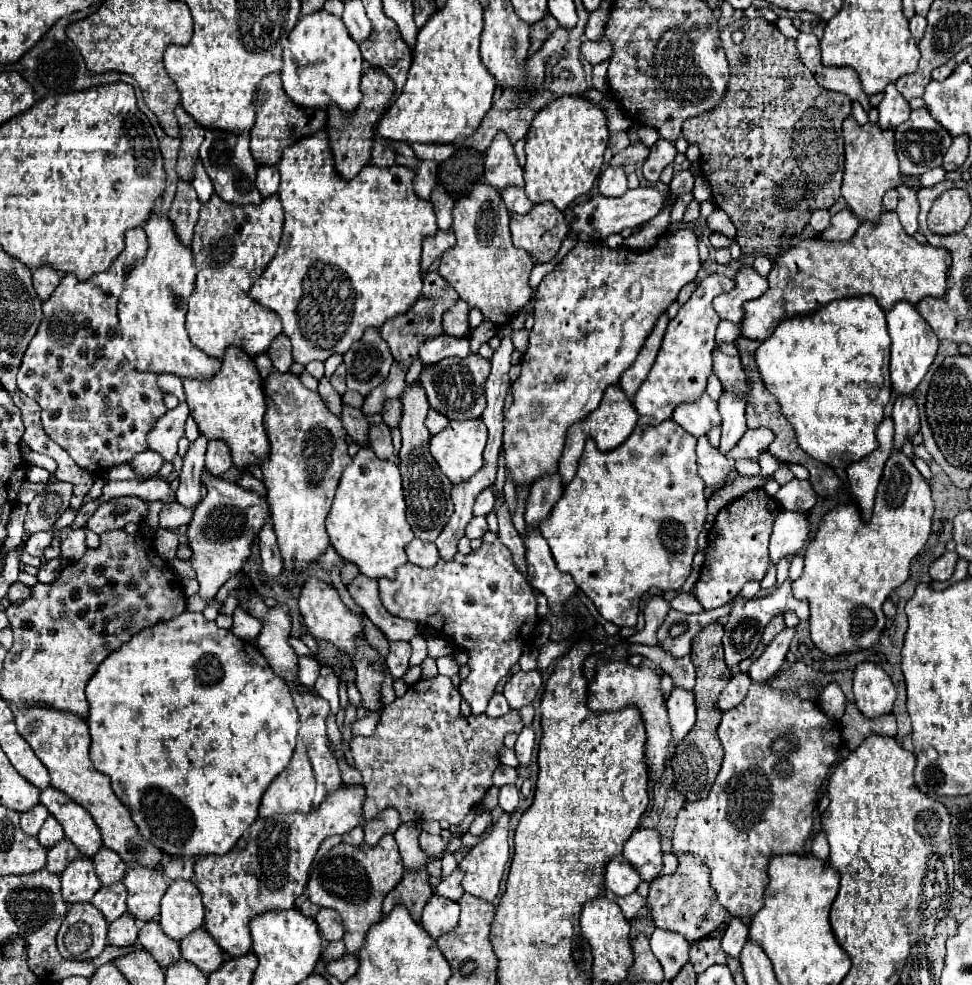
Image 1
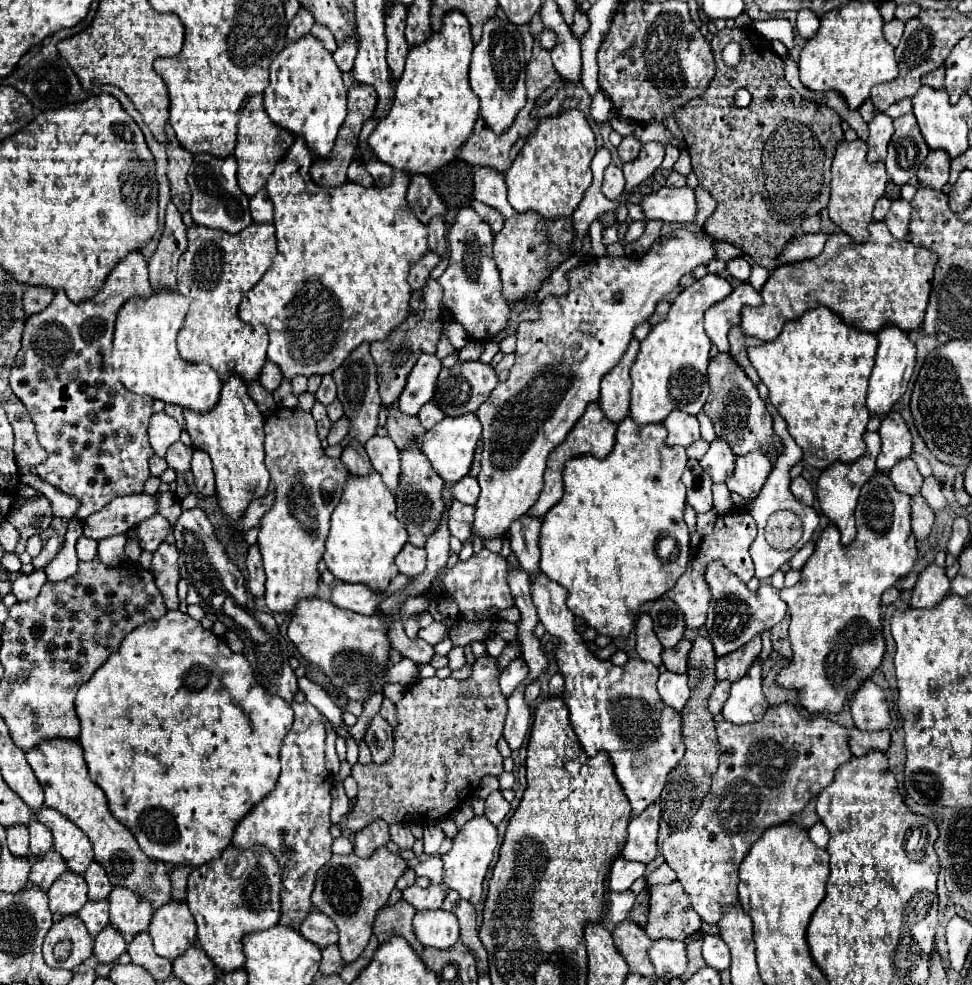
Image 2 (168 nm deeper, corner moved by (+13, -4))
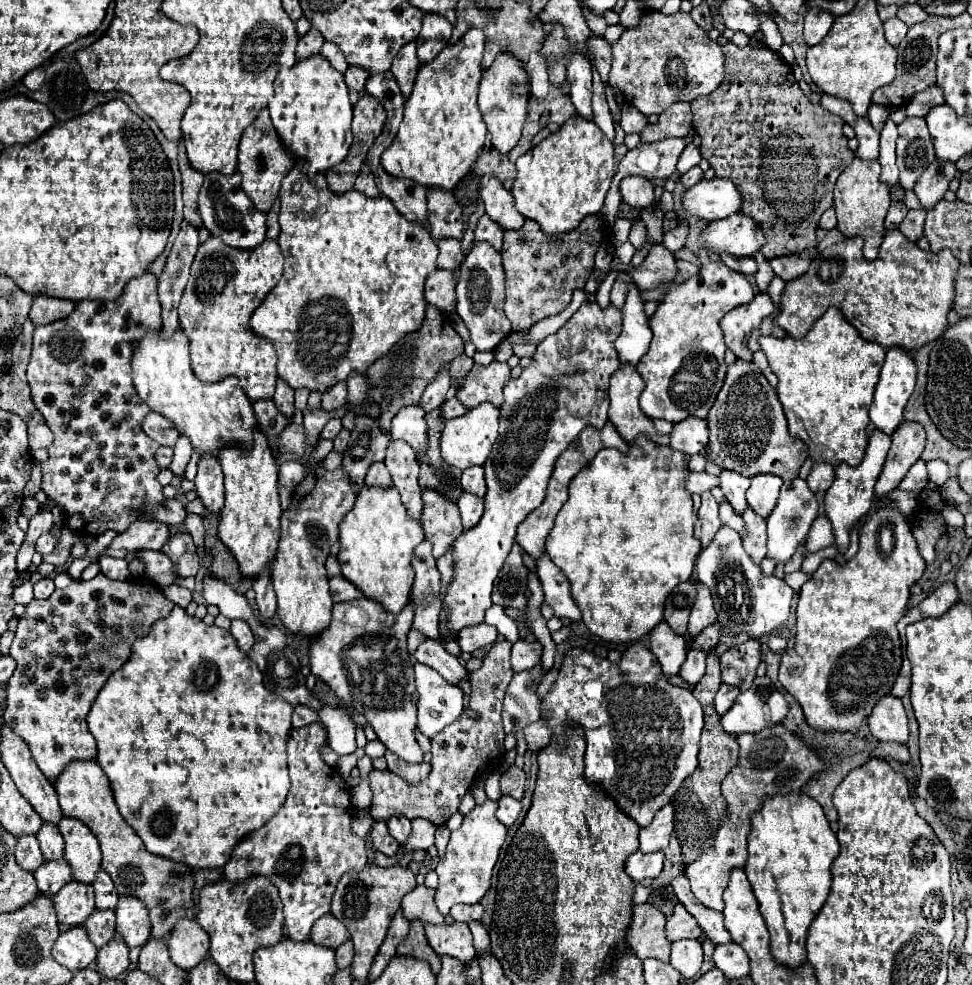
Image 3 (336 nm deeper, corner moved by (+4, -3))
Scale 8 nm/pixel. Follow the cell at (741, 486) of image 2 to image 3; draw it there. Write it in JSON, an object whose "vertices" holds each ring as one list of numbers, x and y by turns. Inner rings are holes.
{"vertices":[[758,474,752,478,752,484,746,492,748,506,762,518,770,516,774,502,778,498,778,490,782,486,782,478,776,474]]}

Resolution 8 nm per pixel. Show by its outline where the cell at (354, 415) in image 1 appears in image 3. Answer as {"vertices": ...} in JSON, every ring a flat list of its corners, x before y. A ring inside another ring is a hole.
{"vertices":[[374,462,370,468,368,468,368,474,366,474,366,486,390,486,392,480,390,480,390,474,384,466,384,462]]}

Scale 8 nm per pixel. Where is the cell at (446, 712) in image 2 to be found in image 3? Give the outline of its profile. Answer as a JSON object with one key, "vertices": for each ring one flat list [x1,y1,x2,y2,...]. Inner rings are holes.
{"vertices":[[496,642,486,654,480,670,468,674,472,692,468,706,476,716,462,714,456,722,446,726,440,734,432,738,432,760,430,774,418,784,408,784,404,778,390,770,372,770,368,774,370,788,374,792,370,816,376,822,388,822,392,816,426,818,436,826,444,826,448,818,458,810,460,800,470,792,478,770,484,764,498,764,504,756,504,730,502,730,502,700,504,692,512,680,510,668,510,642]]}

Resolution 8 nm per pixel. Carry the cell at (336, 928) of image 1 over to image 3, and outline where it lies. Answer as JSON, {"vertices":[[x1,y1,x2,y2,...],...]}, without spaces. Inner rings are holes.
{"vertices":[[326,914,322,918,318,918,318,922,314,922,312,930,310,930,310,940,326,946,326,948,338,948,340,944,344,944,350,938,348,930,342,926,340,920,336,920,332,914]]}

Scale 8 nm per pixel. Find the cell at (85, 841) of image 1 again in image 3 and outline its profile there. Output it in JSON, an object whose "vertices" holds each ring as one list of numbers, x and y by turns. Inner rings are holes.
{"vertices":[[62,818,58,830,64,836,66,848,64,858,72,868,72,876,78,882,92,884,96,872,100,870,100,846,88,826,76,818]]}

